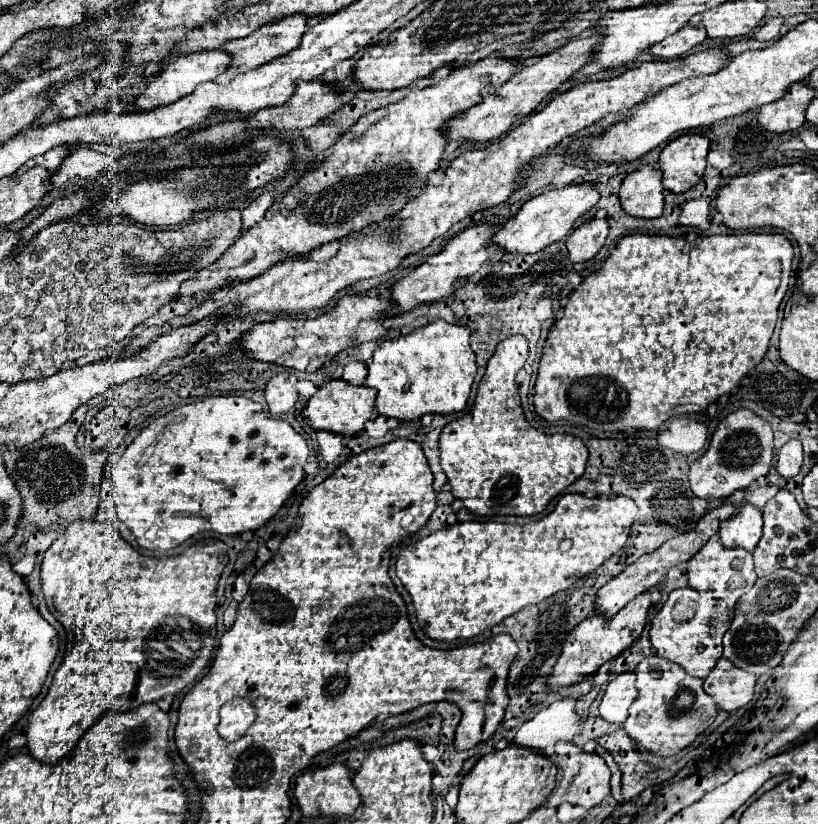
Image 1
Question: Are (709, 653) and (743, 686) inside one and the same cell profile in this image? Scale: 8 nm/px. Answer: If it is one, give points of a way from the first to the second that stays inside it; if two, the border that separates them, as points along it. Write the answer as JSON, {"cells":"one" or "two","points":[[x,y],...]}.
{"cells":"two","points":[[703,679],[707,678],[710,669],[713,669],[714,665],[717,664],[717,662],[722,657]]}

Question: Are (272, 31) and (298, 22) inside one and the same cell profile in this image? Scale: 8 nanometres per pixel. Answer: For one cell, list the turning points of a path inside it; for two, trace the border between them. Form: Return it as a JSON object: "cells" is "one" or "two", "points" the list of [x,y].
{"cells":"one","points":[[285,23]]}

